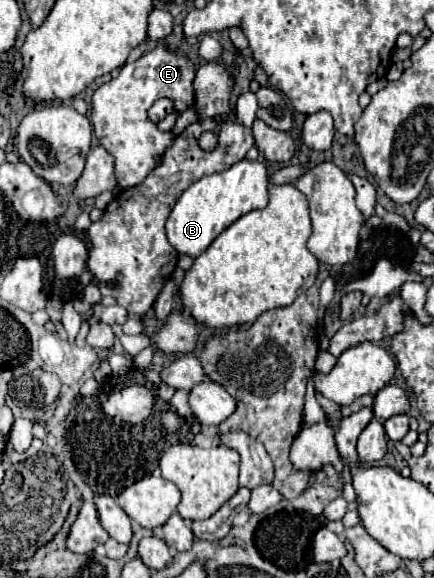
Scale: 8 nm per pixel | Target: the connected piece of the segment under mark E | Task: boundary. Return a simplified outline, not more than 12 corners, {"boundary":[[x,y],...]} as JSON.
{"boundary":[[155,46],[93,94],[117,186],[145,180],[173,132],[147,110],[193,104],[195,62]]}

